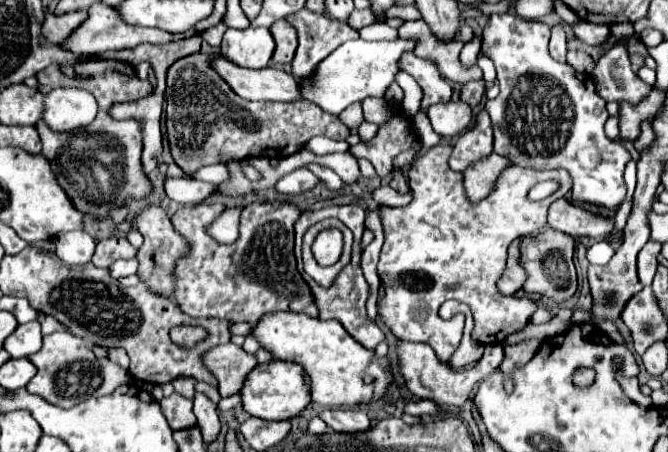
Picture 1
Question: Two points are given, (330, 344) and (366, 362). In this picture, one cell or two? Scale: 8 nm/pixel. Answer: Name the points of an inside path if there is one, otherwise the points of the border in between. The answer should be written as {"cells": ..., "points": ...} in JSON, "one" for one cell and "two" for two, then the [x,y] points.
{"cells":"one","points":[[349,352]]}

